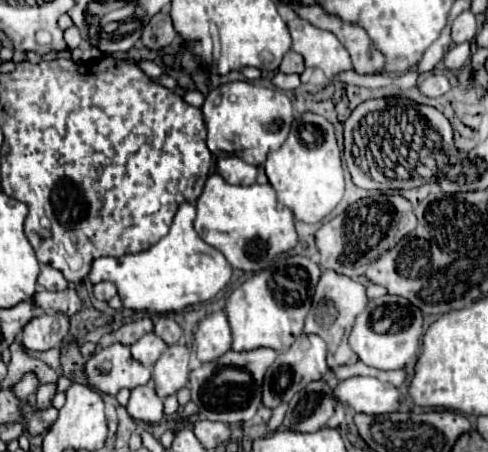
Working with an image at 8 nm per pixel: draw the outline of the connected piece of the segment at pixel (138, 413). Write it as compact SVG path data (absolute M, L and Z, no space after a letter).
M152 382L132 390L126 410L134 420L142 420L146 424L158 424L164 416L162 414L162 400L156 396Z

